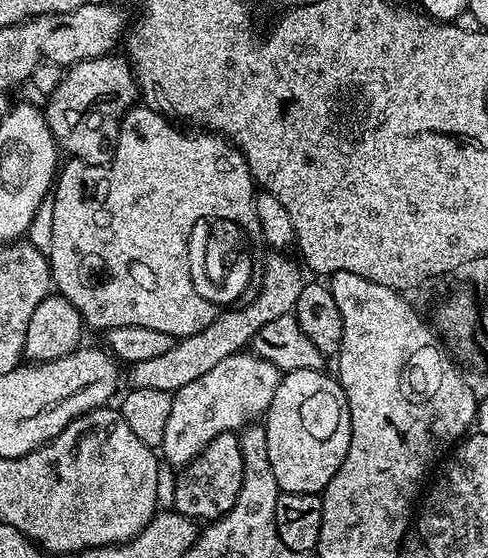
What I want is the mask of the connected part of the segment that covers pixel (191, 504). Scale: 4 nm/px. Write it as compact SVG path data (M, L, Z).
M231 432L222 433L202 449L199 457L192 460L175 476L174 510L193 521L215 521L238 501L238 489L242 489L242 449L240 440Z

